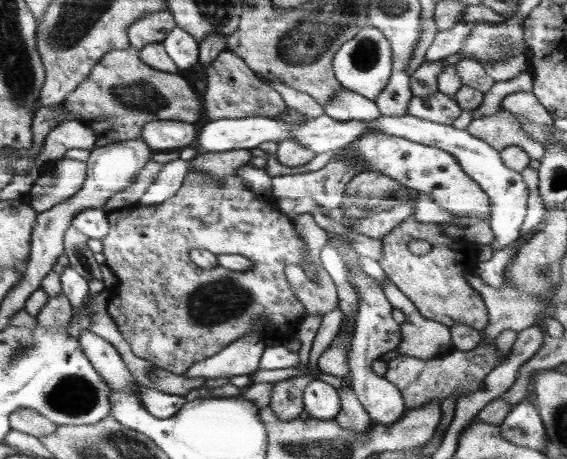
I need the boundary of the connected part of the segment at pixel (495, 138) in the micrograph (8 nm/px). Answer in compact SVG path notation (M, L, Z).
M501 108L496 114L473 119L466 131L486 142L486 145L498 153L506 147L518 146L532 160L542 161L544 157L544 147L540 142L534 141L528 133L522 131L516 116L505 108Z

